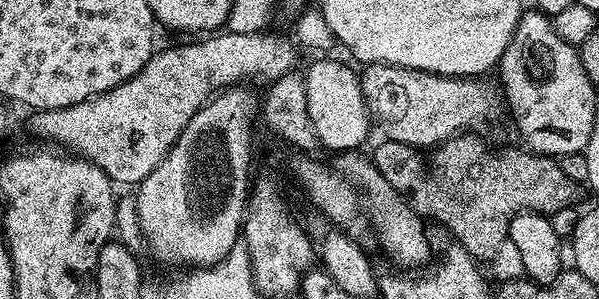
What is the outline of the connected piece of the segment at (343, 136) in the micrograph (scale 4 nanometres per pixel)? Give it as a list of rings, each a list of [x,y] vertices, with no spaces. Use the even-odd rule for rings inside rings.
[[[319,57],[308,71],[307,80],[307,120],[313,125],[315,136],[320,144],[334,153],[353,151],[362,148],[367,134],[373,128],[373,120],[363,99],[359,75],[351,67],[342,67],[331,57]]]

